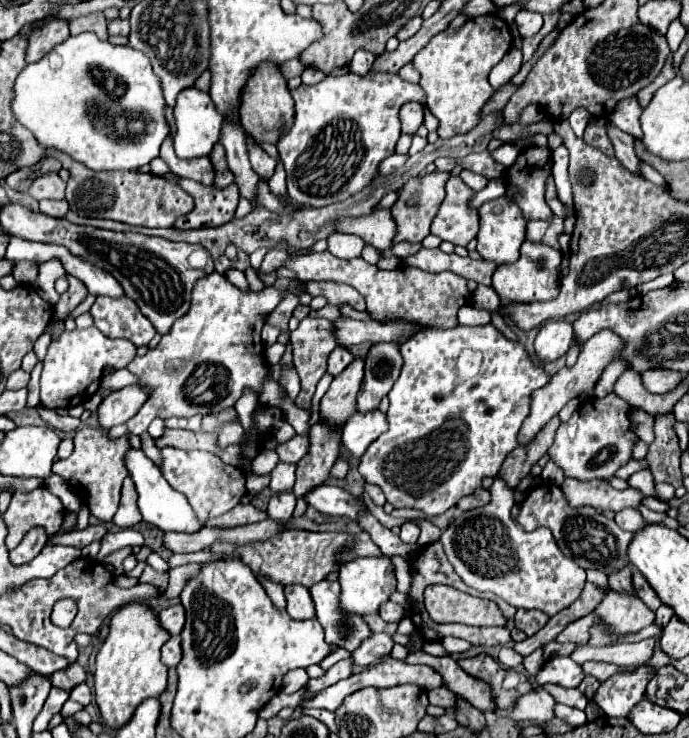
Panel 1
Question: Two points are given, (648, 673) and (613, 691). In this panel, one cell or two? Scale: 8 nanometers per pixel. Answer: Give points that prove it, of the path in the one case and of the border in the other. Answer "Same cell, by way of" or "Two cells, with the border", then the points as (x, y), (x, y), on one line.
Same cell, by way of (627, 685), (621, 697)

